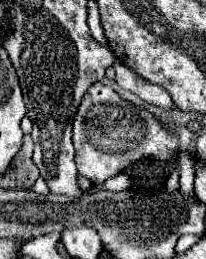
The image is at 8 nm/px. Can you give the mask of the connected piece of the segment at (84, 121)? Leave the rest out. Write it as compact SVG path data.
M100 82L92 84L80 102L74 116L72 142L76 148L78 172L80 176L90 178L92 184L100 184L106 178L120 174L126 166L134 164L134 160L142 160L142 156L170 160L178 152L178 138L164 130L148 110L126 102L110 86Z

